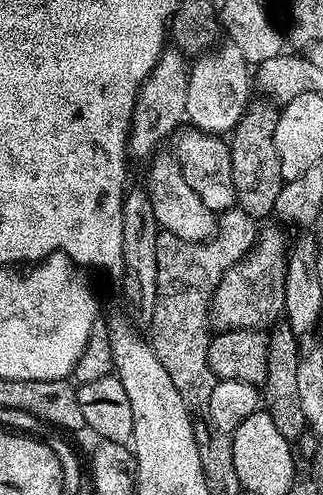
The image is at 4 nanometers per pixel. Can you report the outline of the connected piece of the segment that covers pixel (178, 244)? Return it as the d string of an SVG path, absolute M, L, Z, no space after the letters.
M233 207L219 214L214 239L207 243L178 239L178 235L163 231L157 235L157 301L150 324L150 344L154 355L158 355L158 363L166 367L170 383L174 383L178 395L182 395L182 403L186 403L193 415L207 410L218 380L208 363L212 296L224 273L237 265L255 245L256 225L257 218Z

